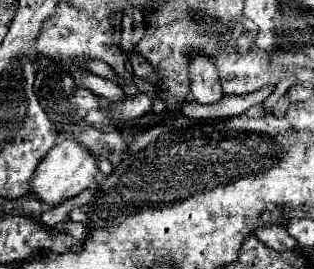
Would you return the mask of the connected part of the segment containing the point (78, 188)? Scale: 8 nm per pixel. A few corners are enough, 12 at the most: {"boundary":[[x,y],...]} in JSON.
{"boundary":[[73,138],[39,162],[29,192],[57,206],[97,178],[95,156]]}

